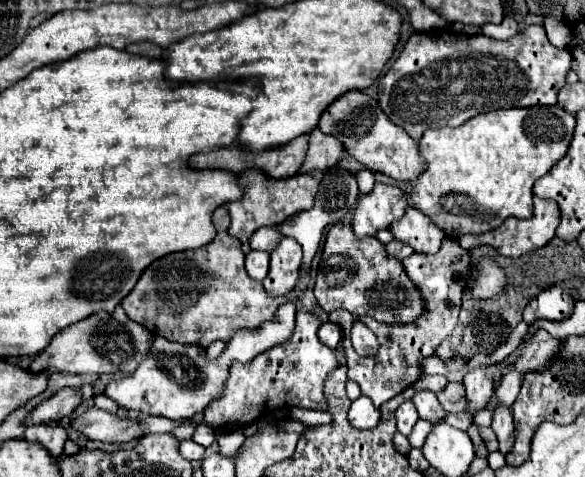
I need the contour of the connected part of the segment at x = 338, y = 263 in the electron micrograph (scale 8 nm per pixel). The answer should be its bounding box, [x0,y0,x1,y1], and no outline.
[314,224,424,324]

